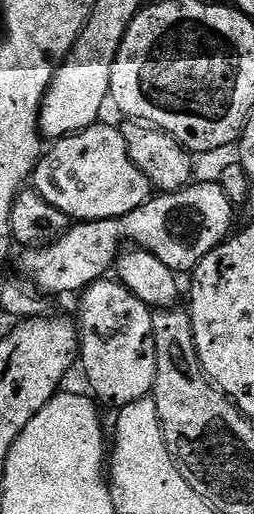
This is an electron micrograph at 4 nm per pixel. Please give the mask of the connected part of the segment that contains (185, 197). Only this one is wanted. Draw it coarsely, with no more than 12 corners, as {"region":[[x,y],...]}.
{"region":[[220,181],[77,222],[22,249],[22,279],[76,295],[126,244],[191,272],[230,237]]}

